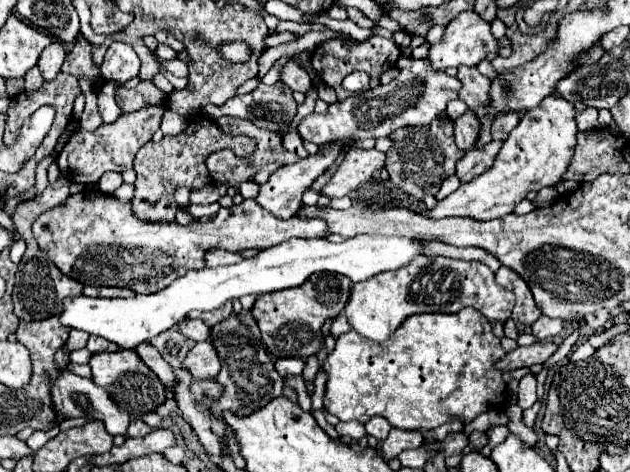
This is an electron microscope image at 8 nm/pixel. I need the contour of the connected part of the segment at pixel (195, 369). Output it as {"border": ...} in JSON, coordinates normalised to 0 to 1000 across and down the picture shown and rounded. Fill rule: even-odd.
{"border":[[[333,718],[311,727],[302,752],[295,756],[295,782],[302,782],[308,799],[343,799],[349,778],[352,778],[349,756]]]}

